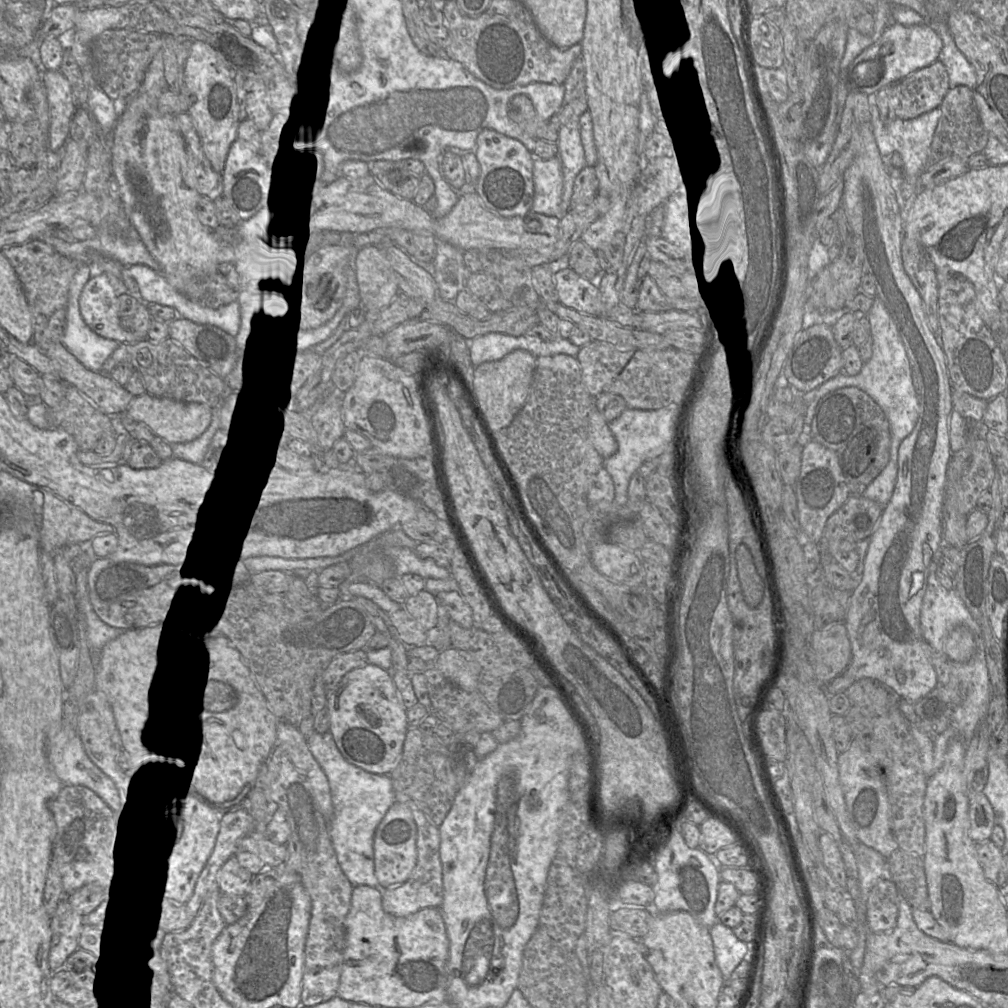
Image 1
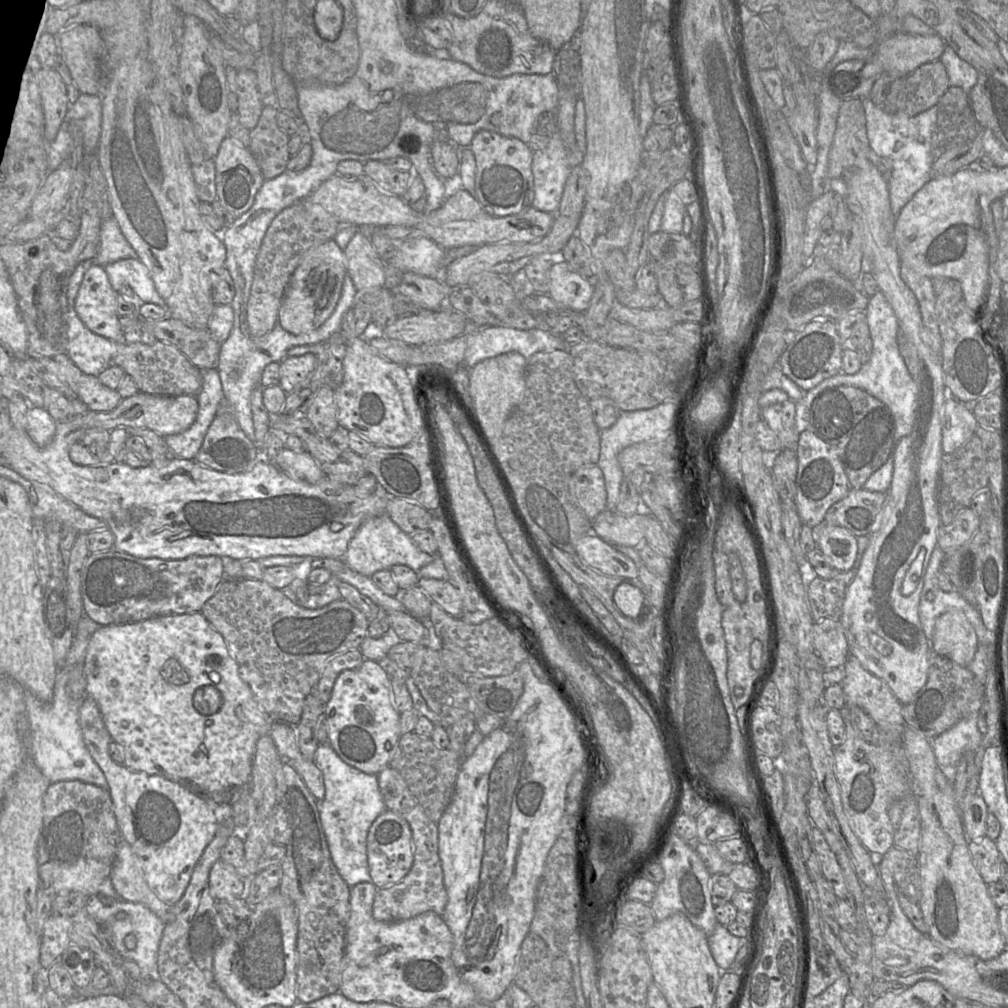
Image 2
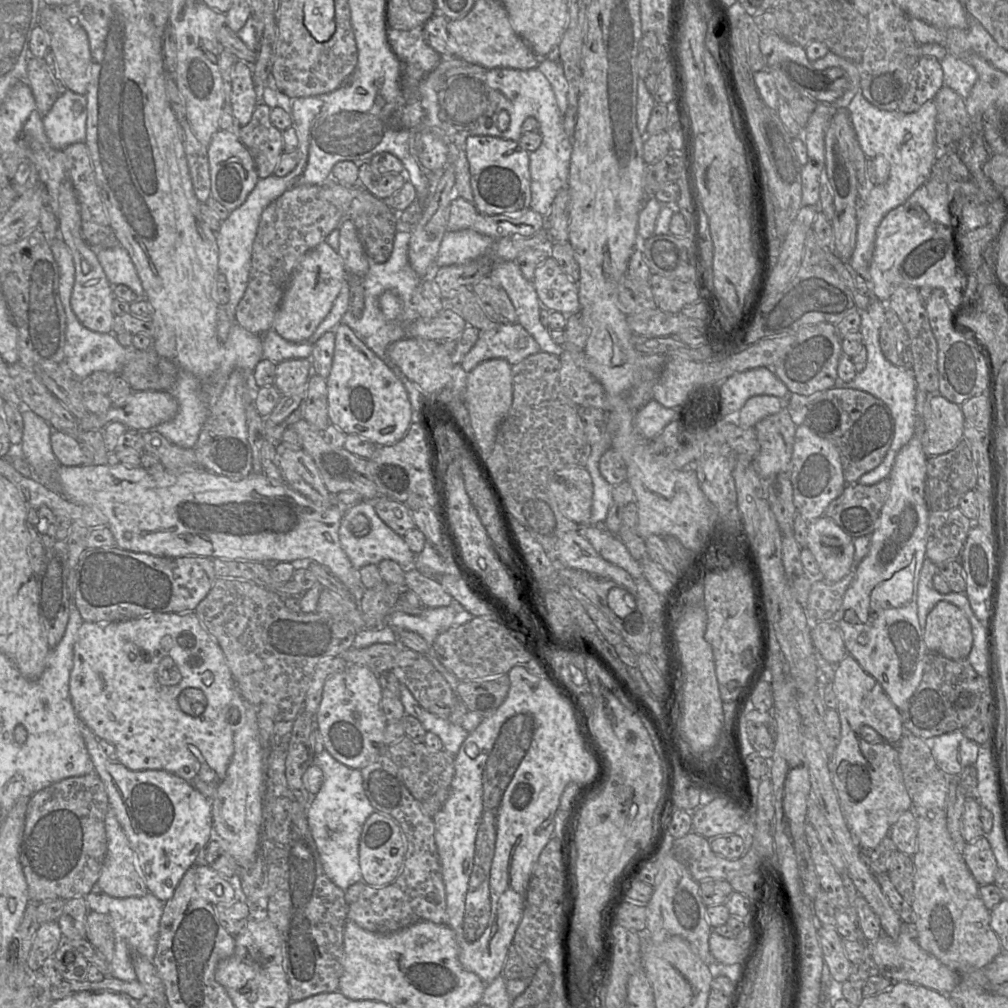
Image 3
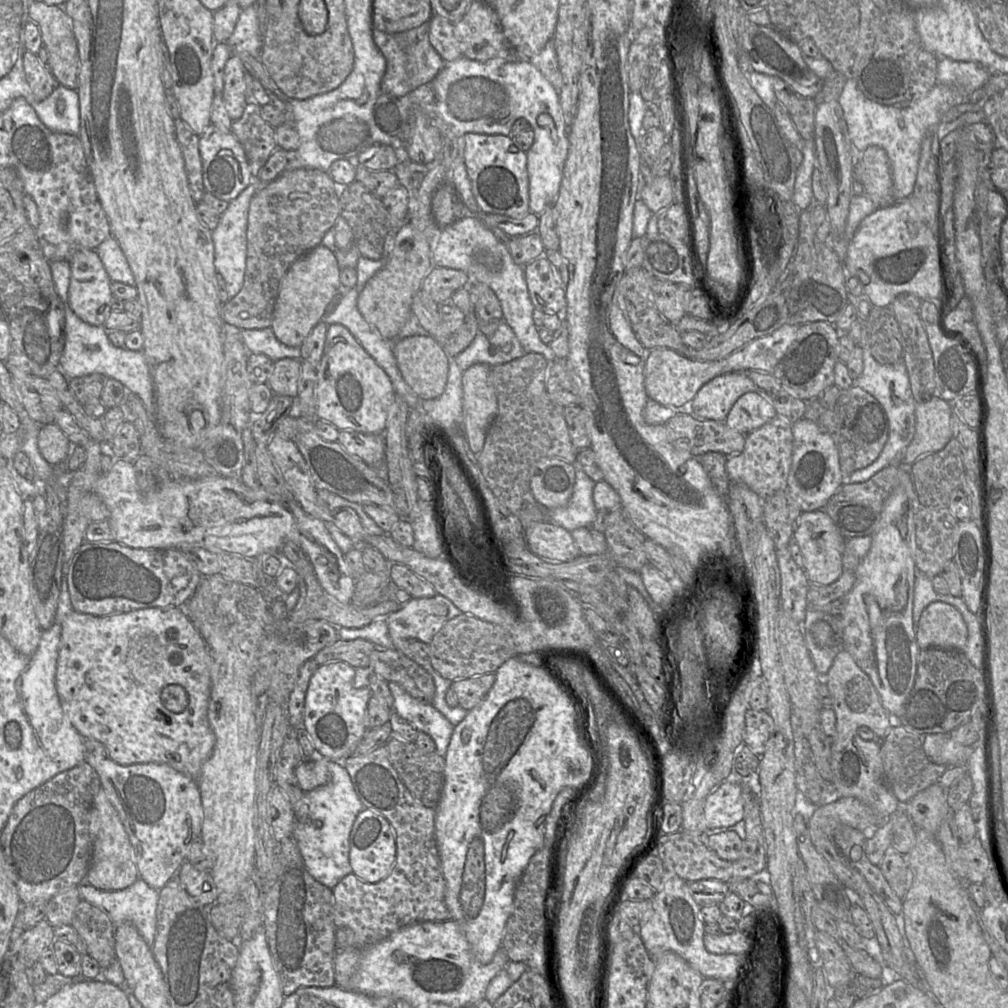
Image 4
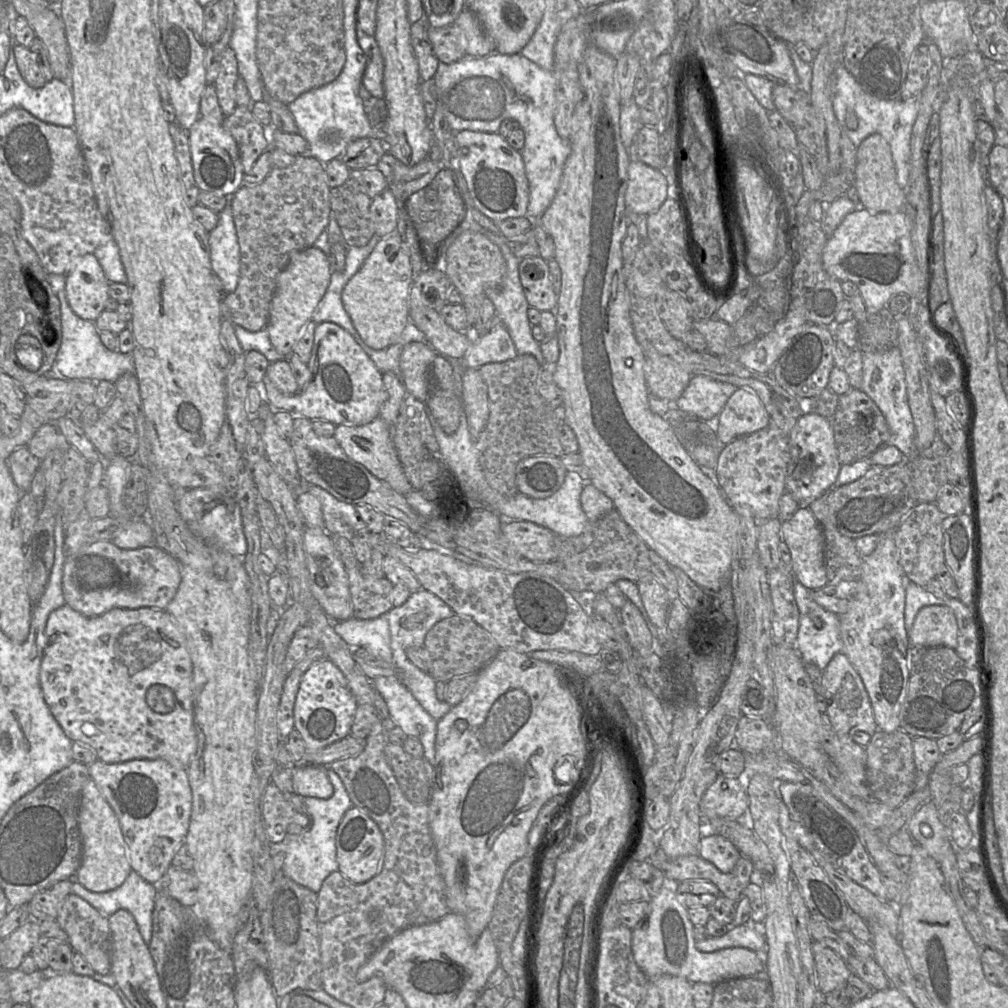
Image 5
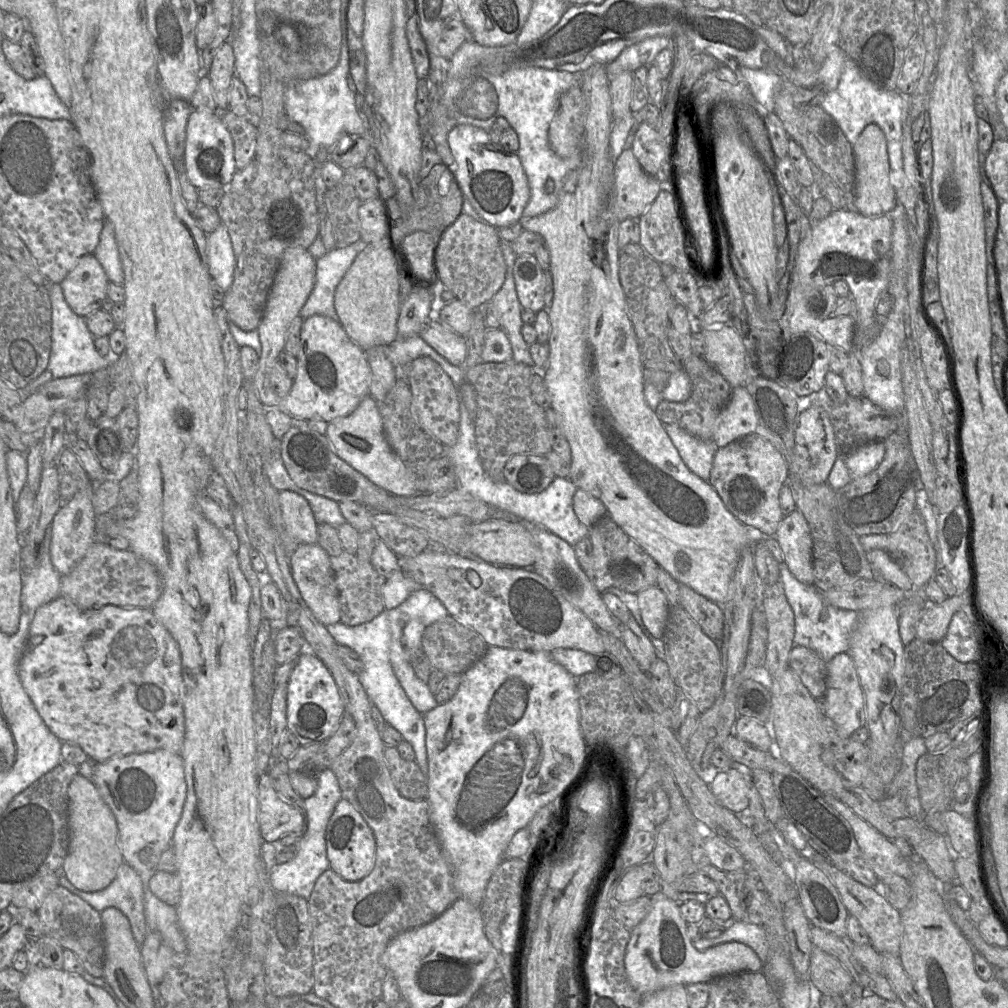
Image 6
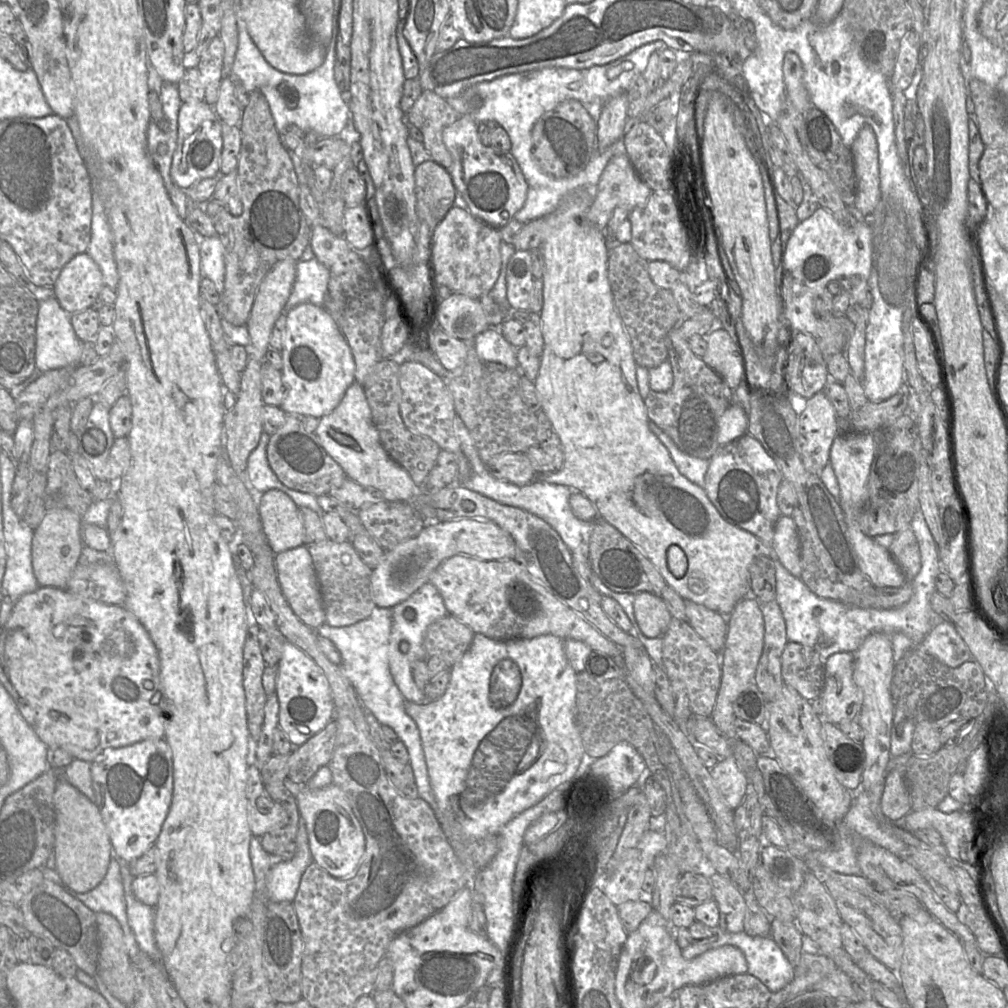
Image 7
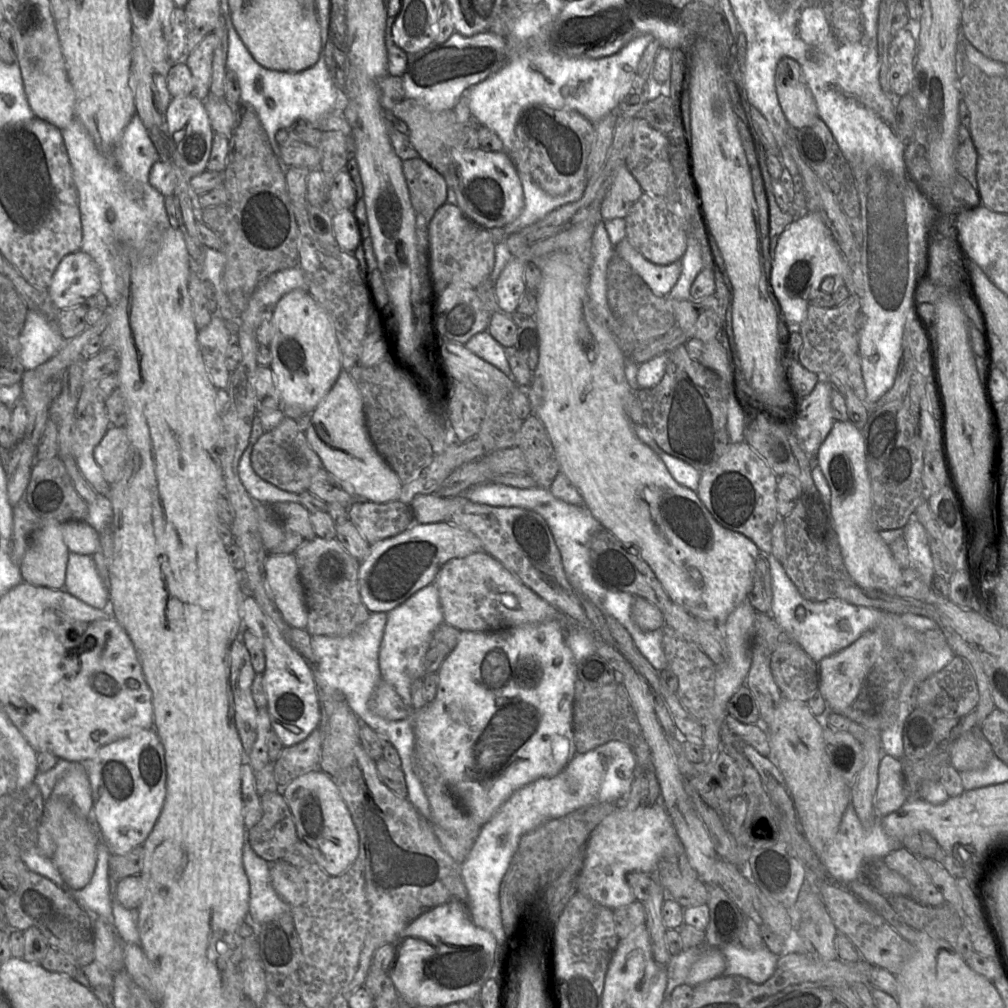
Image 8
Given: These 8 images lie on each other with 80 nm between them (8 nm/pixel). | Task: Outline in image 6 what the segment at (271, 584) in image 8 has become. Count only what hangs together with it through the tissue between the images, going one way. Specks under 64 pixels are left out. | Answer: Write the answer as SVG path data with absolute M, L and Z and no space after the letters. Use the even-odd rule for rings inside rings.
M317 542L301 544L289 555L293 579L314 616L325 626L339 623L341 610L330 555Z

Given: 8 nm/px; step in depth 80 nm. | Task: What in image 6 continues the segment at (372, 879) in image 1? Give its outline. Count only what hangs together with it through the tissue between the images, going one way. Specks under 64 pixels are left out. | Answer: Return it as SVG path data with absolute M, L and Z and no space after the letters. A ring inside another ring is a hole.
M330 767L318 773L318 787L316 792L304 800L305 825L300 831L299 841L296 843L297 852L293 859L282 864L276 864L276 849L272 843L262 841L261 861L270 871L269 880L274 891L287 892L308 899L318 877L329 869L327 858L325 832L328 821L337 805L343 798L342 791L335 773Z

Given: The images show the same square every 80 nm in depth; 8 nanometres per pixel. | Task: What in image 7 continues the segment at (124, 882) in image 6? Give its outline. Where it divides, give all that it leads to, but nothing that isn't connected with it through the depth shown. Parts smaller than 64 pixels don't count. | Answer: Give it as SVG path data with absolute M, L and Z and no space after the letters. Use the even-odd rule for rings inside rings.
M111 858L108 871L100 884L89 892L80 893L71 889L62 880L63 889L80 900L94 913L106 912L114 916L123 931L123 941L133 965L140 949L128 924L124 887L118 862Z

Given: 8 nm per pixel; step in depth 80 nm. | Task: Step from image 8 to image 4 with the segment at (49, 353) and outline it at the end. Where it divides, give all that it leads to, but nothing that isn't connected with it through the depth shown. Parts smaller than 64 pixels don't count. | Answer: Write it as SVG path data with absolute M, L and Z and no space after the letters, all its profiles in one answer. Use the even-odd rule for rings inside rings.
M68 260L51 261L51 273L56 291L65 309L65 346L61 355L59 369L69 379L91 374L100 374L106 378L120 381L130 393L138 396L147 412L154 415L156 411L155 393L151 374L142 351L115 347L108 338L104 327L90 325L82 321L72 310L69 303L69 285L71 265Z

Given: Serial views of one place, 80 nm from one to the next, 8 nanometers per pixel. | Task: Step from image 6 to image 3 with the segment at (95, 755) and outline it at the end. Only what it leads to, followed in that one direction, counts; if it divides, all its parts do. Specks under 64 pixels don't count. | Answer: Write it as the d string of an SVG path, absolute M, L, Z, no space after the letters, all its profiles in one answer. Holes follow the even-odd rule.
M186 611L180 613L154 613L138 618L133 618L123 621L106 622L106 623L95 623L95 622L84 621L78 630L75 644L73 647L73 667L70 674L69 692L75 712L80 722L86 725L96 735L96 737L99 740L108 741L115 747L116 758L121 764L123 764L125 767L133 771L164 770L170 772L184 779L186 782L188 782L192 787L194 787L196 790L202 793L204 797L206 797L209 800L215 795L220 783L225 778L228 765L231 761L234 752L234 730L232 728L232 724L237 723L240 715L243 714L243 706L250 704L243 698L240 690L238 689L221 647L219 646L217 641L203 627L198 616L193 611Z

